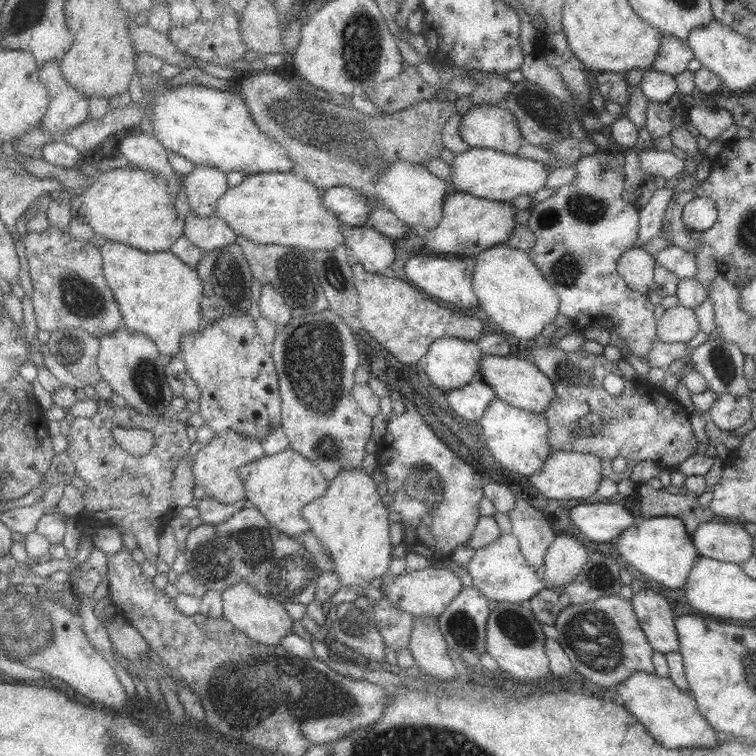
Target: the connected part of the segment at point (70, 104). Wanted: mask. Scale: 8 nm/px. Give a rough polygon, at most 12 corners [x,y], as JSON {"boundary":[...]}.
{"boundary":[[63,59],[42,66],[53,93],[42,127],[59,140],[92,118],[91,96]]}

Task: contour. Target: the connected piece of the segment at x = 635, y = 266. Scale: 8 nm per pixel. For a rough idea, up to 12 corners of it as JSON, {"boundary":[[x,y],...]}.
{"boundary":[[643,247],[622,254],[617,272],[638,295],[655,288],[654,256]]}

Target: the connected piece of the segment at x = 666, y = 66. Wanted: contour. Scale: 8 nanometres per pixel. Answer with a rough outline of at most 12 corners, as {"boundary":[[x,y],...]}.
{"boundary":[[661,35],[652,68],[680,74],[695,58],[689,42]]}

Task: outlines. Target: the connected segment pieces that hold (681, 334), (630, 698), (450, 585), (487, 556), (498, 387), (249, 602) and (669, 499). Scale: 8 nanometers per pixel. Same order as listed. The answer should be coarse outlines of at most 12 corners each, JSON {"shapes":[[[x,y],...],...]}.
{"shapes":[[[681,305],[657,320],[658,338],[688,343],[700,330],[695,310]],[[636,671],[619,704],[669,749],[723,735],[670,677]],[[436,564],[385,578],[402,610],[440,616],[464,590]],[[519,540],[475,549],[467,572],[491,601],[523,605],[545,588]],[[483,354],[480,375],[516,408],[546,412],[554,383],[514,355]],[[249,582],[222,593],[225,617],[254,640],[294,633],[287,604]],[[637,485],[639,516],[680,518],[692,535],[714,520],[698,494]]]}

